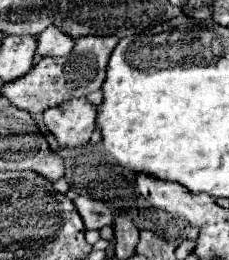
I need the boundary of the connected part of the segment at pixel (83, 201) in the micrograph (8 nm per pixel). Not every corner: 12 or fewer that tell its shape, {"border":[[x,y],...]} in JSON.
{"border":[[78,196],[74,204],[86,228],[112,226],[112,212],[104,202]]}

